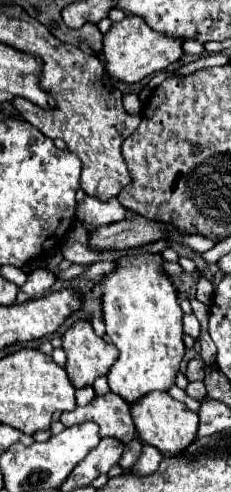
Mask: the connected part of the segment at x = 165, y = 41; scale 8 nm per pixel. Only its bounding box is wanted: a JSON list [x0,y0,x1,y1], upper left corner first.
[103,17,183,83]

